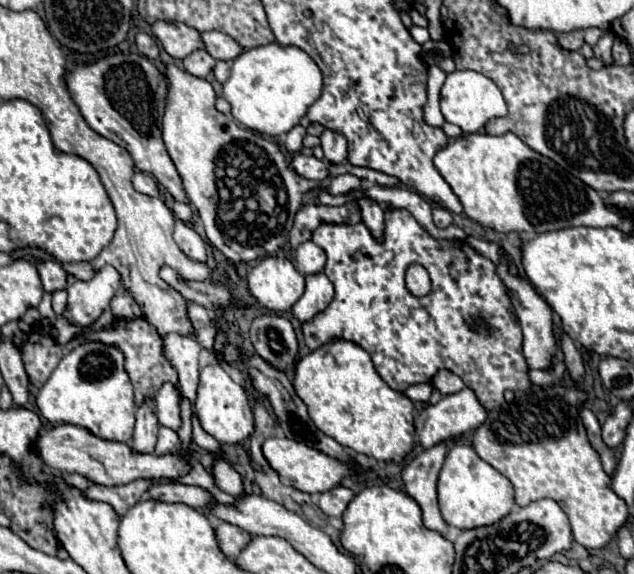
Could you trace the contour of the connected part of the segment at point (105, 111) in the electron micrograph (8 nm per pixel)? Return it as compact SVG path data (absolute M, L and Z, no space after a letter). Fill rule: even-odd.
M113 53L93 63L75 63L65 75L65 85L93 131L125 147L139 171L153 175L175 201L187 201L181 177L163 145L161 119L167 105L167 77L139 53Z

